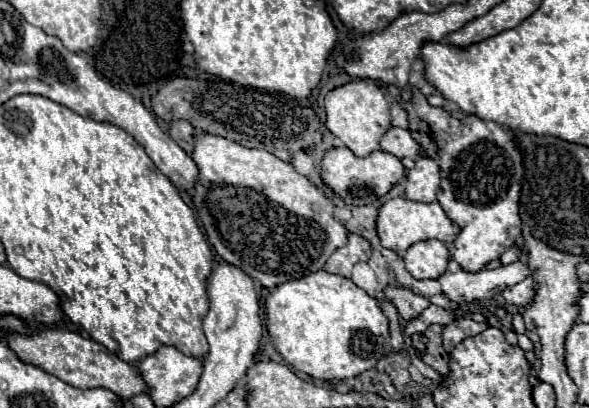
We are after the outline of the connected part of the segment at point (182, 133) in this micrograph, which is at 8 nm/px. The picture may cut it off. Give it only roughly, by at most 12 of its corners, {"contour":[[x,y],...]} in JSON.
{"contour":[[187,120],[169,122],[171,140],[187,154],[193,150],[193,128]]}

